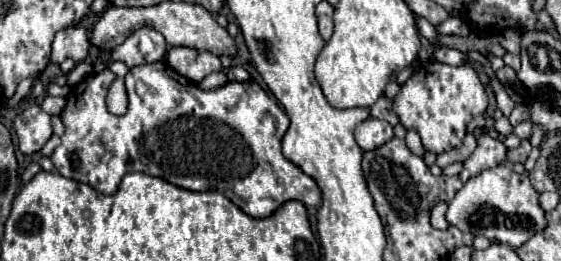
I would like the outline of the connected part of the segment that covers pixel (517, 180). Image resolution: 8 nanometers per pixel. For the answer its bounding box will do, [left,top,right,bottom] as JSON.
[447,165,545,245]

